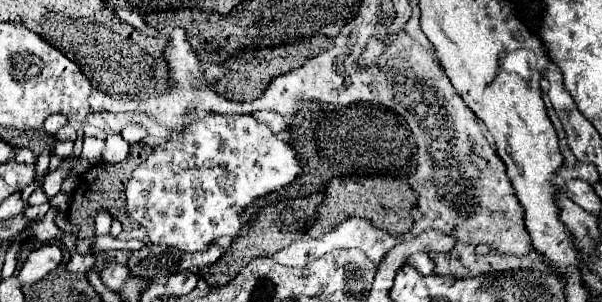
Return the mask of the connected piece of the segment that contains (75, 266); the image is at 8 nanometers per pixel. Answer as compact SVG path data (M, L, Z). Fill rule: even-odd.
M71 254L69 262L67 262L67 270L69 272L75 272L75 274L85 274L87 270L95 268L95 258L93 254L87 254L87 256L81 256L81 254Z

